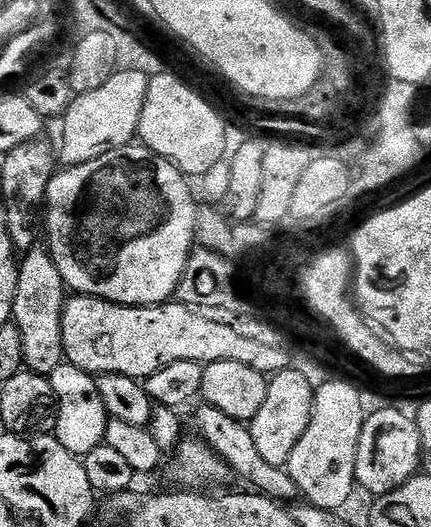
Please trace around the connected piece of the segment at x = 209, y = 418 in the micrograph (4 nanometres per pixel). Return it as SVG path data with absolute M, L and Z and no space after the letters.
M206 405L196 406L195 409L195 416L191 419L192 425L195 426L194 434L202 439L208 447L212 447L215 454L222 457L223 462L231 468L236 476L240 475L251 486L248 488L280 501L300 498L297 485L290 473L287 472L287 468L269 465L269 461L265 461L265 457L261 457L257 445L253 445L253 437L248 424L233 421L233 417L221 413L221 409L213 409Z

